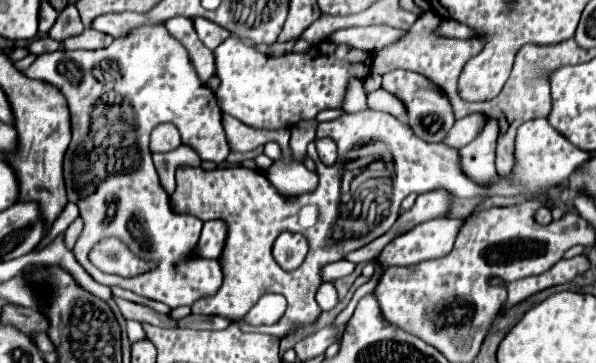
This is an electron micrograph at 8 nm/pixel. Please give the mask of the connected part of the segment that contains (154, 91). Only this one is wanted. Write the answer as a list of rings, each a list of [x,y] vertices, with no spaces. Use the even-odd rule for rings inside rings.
[[[163,24],[141,26],[129,36],[113,40],[113,44],[103,50],[57,50],[41,54],[23,72],[29,78],[53,84],[69,102],[73,140],[67,148],[63,170],[67,198],[79,206],[85,222],[73,248],[79,264],[99,284],[129,288],[139,296],[165,302],[171,308],[191,306],[195,300],[213,296],[223,284],[221,266],[217,260],[201,258],[193,252],[203,222],[195,216],[171,210],[169,194],[161,188],[149,150],[151,130],[161,122],[173,122],[180,132],[182,144],[192,147],[202,160],[221,164],[229,154],[215,94],[197,78],[185,48],[167,34]],[[107,76],[121,76],[121,84],[117,86],[121,86],[125,108],[121,110],[119,124],[93,130],[91,114],[107,92],[105,80],[111,80]],[[111,236],[117,236],[135,256],[153,262],[155,268],[133,278],[105,274],[99,268],[93,268],[93,264],[89,264],[89,252],[101,238]]]

